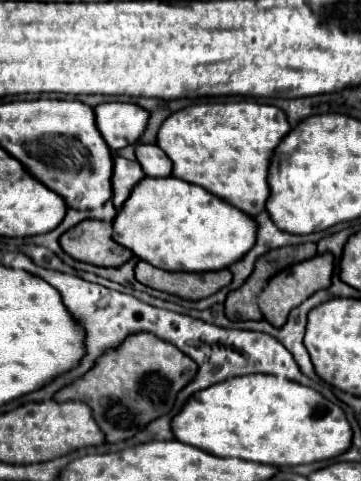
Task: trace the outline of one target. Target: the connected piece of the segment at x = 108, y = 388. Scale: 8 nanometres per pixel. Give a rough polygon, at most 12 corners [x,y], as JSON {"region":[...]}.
{"region":[[139,332],[53,396],[107,442],[169,412],[197,364]]}

